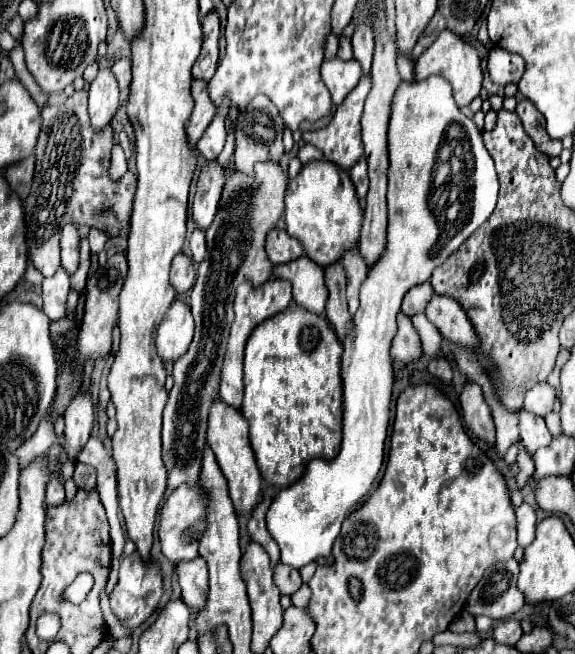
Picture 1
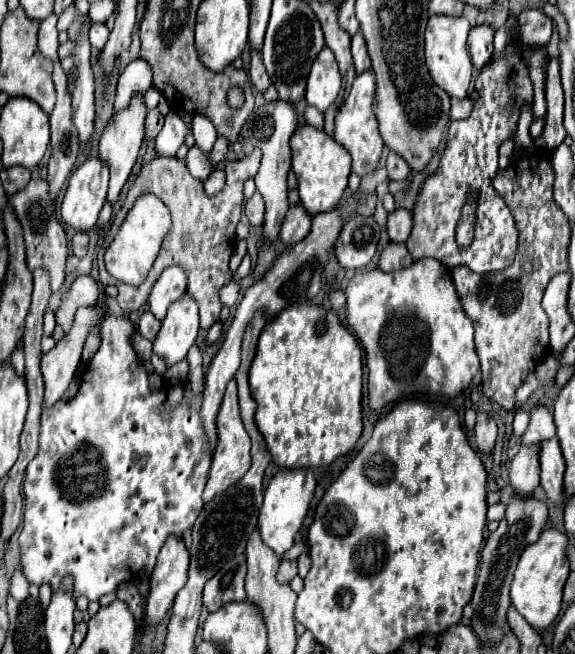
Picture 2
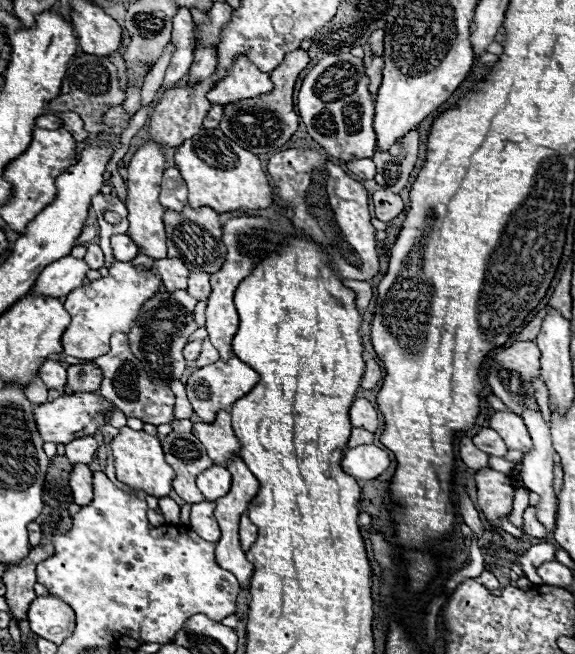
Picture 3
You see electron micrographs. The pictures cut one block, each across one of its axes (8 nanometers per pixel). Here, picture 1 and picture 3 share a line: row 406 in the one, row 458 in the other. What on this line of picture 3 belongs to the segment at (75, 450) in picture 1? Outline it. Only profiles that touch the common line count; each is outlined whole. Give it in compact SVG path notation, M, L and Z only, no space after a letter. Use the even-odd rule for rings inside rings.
M92 436L76 438L66 444L66 458L72 464L90 464L98 450L98 442Z

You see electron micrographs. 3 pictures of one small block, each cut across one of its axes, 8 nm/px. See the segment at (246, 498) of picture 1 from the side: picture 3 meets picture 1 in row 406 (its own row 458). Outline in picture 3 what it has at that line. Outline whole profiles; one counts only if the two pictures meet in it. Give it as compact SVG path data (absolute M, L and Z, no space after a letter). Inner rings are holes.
M220 410L212 424L204 424L204 422L194 424L192 432L204 444L214 464L226 466L228 460L232 460L230 456L240 454L240 440L232 432L230 414L226 410Z

